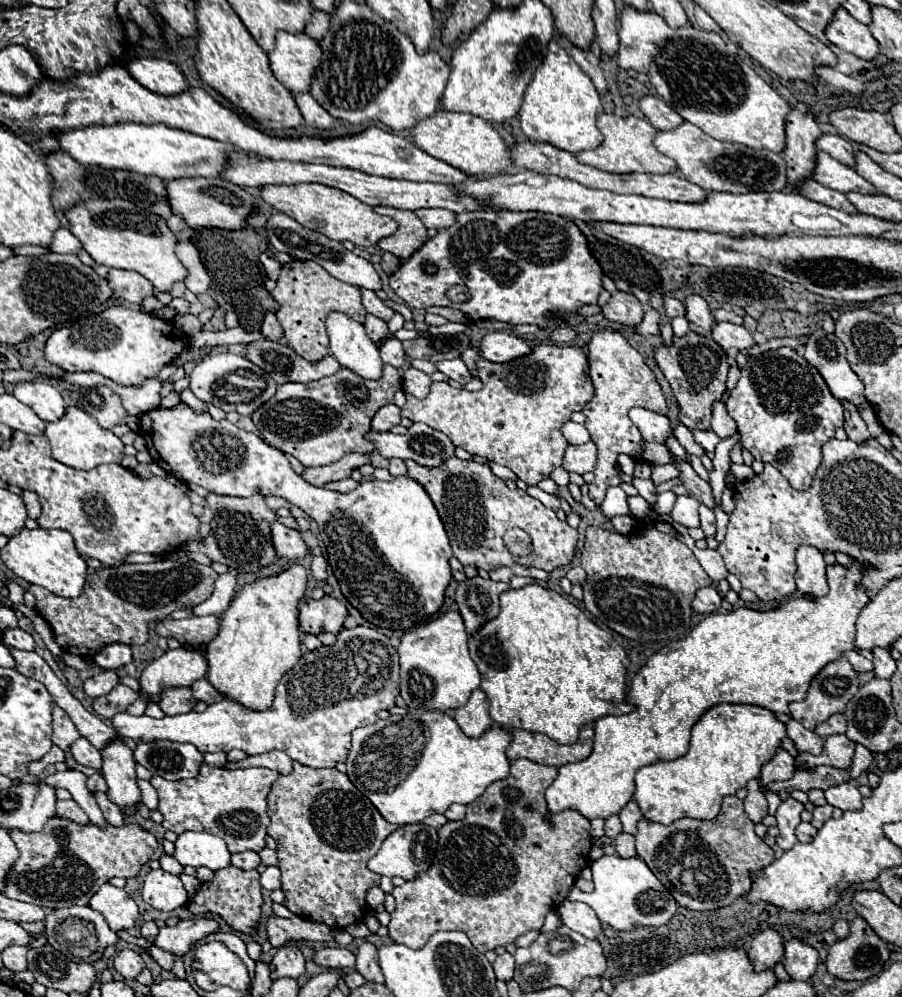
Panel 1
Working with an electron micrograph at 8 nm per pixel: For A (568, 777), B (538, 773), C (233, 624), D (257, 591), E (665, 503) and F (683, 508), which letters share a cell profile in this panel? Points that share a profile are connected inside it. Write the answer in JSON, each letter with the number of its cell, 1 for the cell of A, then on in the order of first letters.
{"A":1,"B":2,"C":3,"D":3,"E":4,"F":5}

